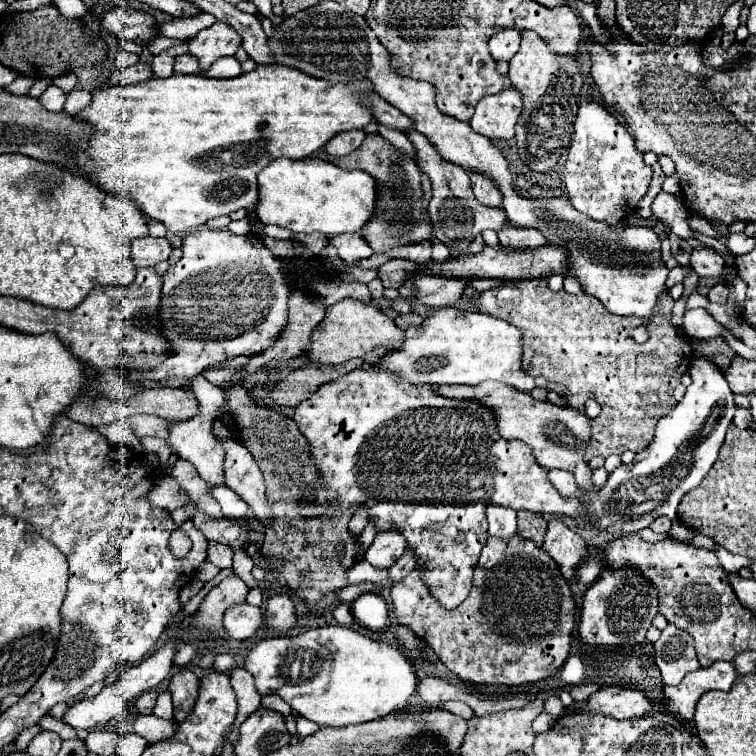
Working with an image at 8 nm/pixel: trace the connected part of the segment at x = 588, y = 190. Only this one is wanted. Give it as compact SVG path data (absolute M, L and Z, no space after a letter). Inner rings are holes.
M580 99L574 121L574 139L564 165L564 183L572 205L596 221L616 225L624 215L634 213L652 179L652 167L644 163L632 135L600 103Z

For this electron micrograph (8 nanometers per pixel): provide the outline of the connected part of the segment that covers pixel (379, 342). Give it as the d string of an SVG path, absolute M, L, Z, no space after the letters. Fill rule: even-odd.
M342 299L330 309L326 309L324 321L318 329L312 331L312 349L308 353L308 359L324 365L342 365L354 357L360 357L370 365L376 365L386 353L402 349L402 341L404 331L396 327L396 323L388 319L382 311L378 311L374 305L364 305L356 299Z

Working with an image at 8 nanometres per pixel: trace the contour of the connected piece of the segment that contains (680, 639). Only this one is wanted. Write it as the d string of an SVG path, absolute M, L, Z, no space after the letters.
M668 625L660 633L660 639L654 643L654 661L664 685L678 685L686 673L700 669L692 637L676 625Z

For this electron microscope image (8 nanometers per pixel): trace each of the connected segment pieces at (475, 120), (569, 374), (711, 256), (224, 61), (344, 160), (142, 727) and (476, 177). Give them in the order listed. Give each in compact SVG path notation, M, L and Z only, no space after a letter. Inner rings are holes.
M506 89L496 95L484 97L476 105L476 113L470 119L470 125L476 133L496 141L512 139L516 121L522 113L522 93L516 89Z
M546 279L512 281L480 293L474 307L496 319L516 325L524 333L522 367L566 389L566 405L584 413L584 403L596 399L602 407L600 415L590 423L590 443L584 459L596 455L620 455L622 451L642 451L654 439L654 427L660 417L676 405L674 389L692 361L692 345L670 325L674 299L662 293L654 321L646 323L650 339L638 345L630 333L642 321L638 317L618 317L606 313L600 301L586 293L568 295L566 291L550 291Z
M694 247L690 265L700 277L718 277L724 271L724 259L712 247Z
M222 57L218 59L210 71L206 73L206 77L212 77L212 79L232 79L232 77L240 77L244 71L242 71L242 65L236 57Z
M370 133L366 141L346 157L328 157L330 163L342 167L342 169L360 169L368 175L372 175L374 183L378 185L378 205L374 207L374 219L366 223L366 231L358 231L358 235L372 247L374 253L386 253L394 247L410 245L410 243L422 243L432 237L432 223L430 215L422 203L422 177L418 173L416 161L402 153L400 149L392 147L390 141L386 141L378 133Z
M142 715L142 717L136 717L134 731L152 745L156 741L170 739L176 733L176 721L166 721L156 715Z
M470 173L470 181L472 181L474 197L482 205L486 205L486 207L502 207L502 195L488 177L484 177L482 173Z

